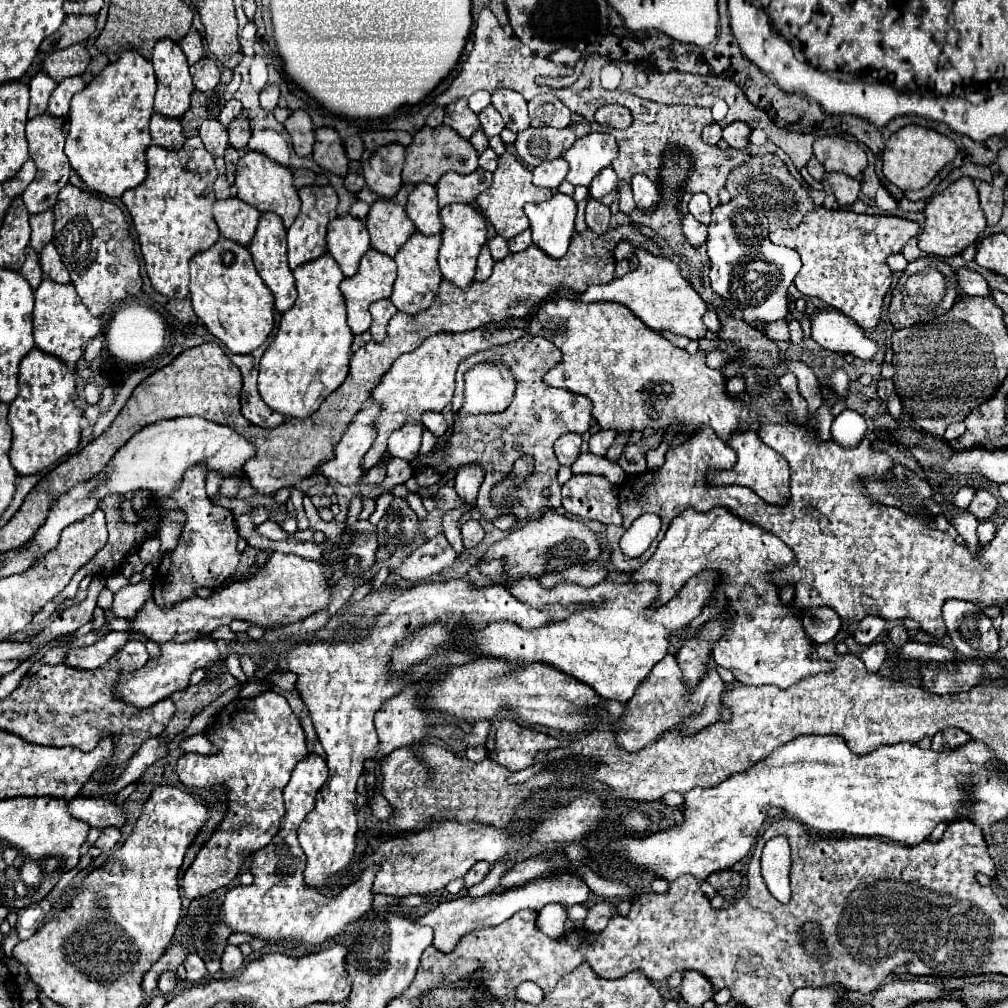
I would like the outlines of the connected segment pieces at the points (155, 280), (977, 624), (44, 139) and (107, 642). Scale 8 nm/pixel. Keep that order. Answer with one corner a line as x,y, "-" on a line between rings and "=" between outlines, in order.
191,137
179,151
151,145
147,149
147,179
121,197
139,235
145,271
153,289
161,295
185,299
189,295
189,259
213,247
219,239
219,229
211,215
215,179
217,169
211,153
207,153
199,137
=
947,601
943,619
955,649
967,659
991,659
999,651
999,637
993,621
981,613
977,605
963,601
=
43,113
39,117
33,117
27,121
27,143
29,143
29,155
31,159
35,161
37,165
37,177
29,183
29,187
23,191
21,199
27,207
27,211
31,215
35,213
43,213
47,209
51,209
55,203
57,203
57,195
59,191
67,185
69,181
69,171
71,171
71,165
69,165
69,159
63,151
65,147
65,139
67,139
67,133
69,133
69,123
67,119
57,119
57,117
51,117
49,113
=
111,631
101,641
89,647
71,647
63,663
73,669
97,669
105,665
127,643
127,639
129,633

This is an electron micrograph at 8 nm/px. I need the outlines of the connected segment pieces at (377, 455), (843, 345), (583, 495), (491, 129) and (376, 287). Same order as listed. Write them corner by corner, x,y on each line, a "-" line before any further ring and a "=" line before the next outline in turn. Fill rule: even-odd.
487,325
483,331
487,331
491,335
481,335
481,329
463,331
463,333
431,335
415,351
411,351
407,355
401,355
395,361
395,365
389,367
389,371
381,377
379,385
375,385
373,391
371,391
371,401
375,401
381,407
381,415
375,419
377,439
373,441
371,449
365,453
365,457
361,459
363,473
367,473
371,467
375,467
383,459
383,455
387,451
387,437
399,425
403,425
403,421
407,417
415,417
419,421
425,411
443,411
443,407
453,397
455,371
457,371
457,363
463,357
469,357
477,351
493,347
493,345
511,343
511,341
515,341
523,335
523,329
517,329
517,327
499,329
497,325
-
513,333
519,333
519,335
513,335
=
815,311
809,321
811,337
825,349
849,353
861,361
869,361
877,351
877,343
865,337
859,325
839,311
=
577,475
563,485
563,509
575,517
621,525
619,505
617,487
603,475
=
489,105
485,107
481,113
479,113
479,121
481,121
481,129
487,133
487,137
493,137
493,135
499,135
503,131
503,119
501,115
=
369,249
363,257
361,257
361,267
353,277
345,277
341,281
341,291
345,295
347,301
347,319
349,319
349,327
353,333
363,333
369,329
371,325
371,313
369,313
369,305
373,301
385,299
391,295
393,291
393,281
395,281
395,273
397,273
397,265
393,261
393,257
383,255
375,249

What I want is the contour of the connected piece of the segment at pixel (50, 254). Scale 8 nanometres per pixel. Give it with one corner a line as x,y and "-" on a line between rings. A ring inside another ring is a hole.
53,243
43,247
43,251
39,253
39,259
41,259
43,273
49,279
53,279
57,283
69,283
69,271
65,269
65,265
63,265
63,261
61,261
61,257
59,257
59,253
57,253

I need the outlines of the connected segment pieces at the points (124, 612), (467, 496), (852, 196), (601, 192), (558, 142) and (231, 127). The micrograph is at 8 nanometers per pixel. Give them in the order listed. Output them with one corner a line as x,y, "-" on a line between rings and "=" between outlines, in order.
141,581
137,585
127,585
121,591
115,593
115,607
111,607
105,613
111,613
111,617
107,617
107,623
113,617
133,617
135,609
139,609
139,605
143,605
147,599
151,599
151,583
149,581
=
471,463
467,467
461,467
457,477
455,477
455,491
459,497
463,497
467,501
467,505
475,505
475,497
477,497
477,491
483,483
483,477
485,477
485,469
477,463
=
825,173
823,189
825,189
825,193
835,195
835,199
841,207
847,207
857,199
861,183
845,173
=
605,167
595,175
595,179
589,187
589,193
593,199
601,199
601,197
609,195
613,189
617,189
617,175
615,175
613,167
=
529,127
521,131
515,139
515,151
517,155
531,167
557,159
563,155
565,149
569,149
575,143
575,133
565,127
565,129
553,129
553,127
=
239,115
235,117
229,125
227,125
227,131
229,131
229,143
231,147
235,147
237,151
243,151
247,147
247,141
251,137
251,127
249,127
249,119

